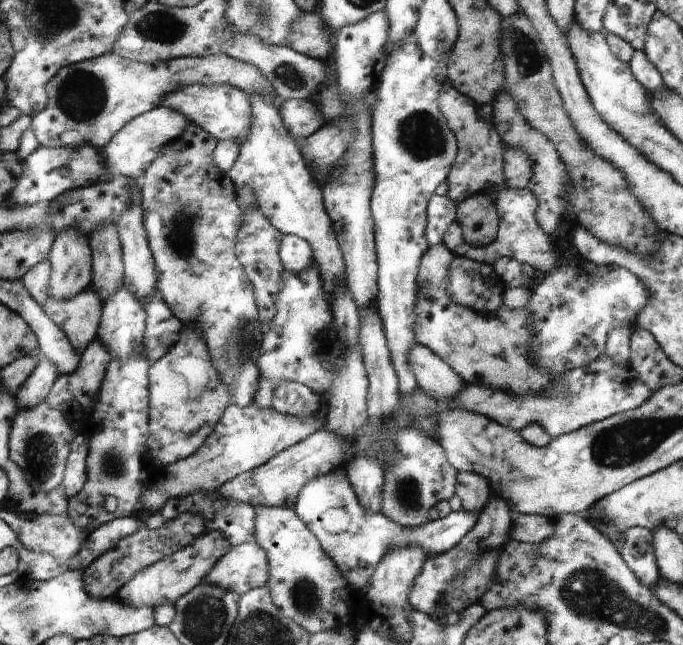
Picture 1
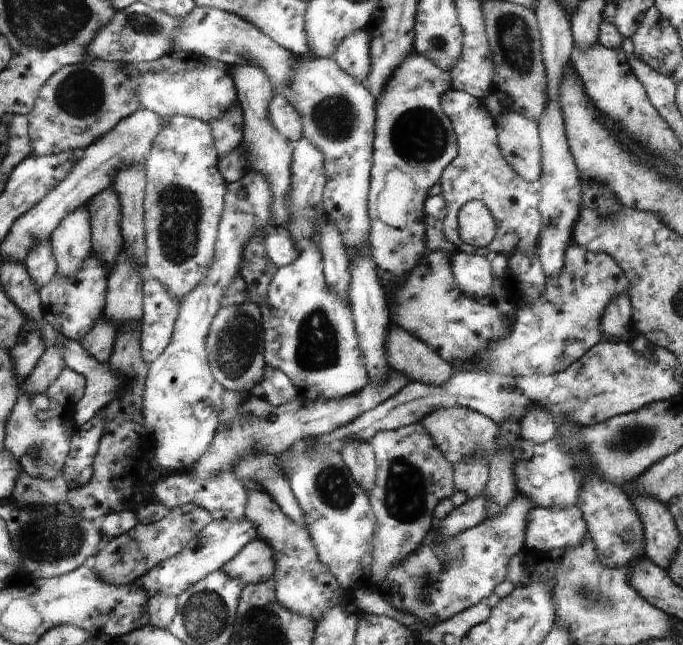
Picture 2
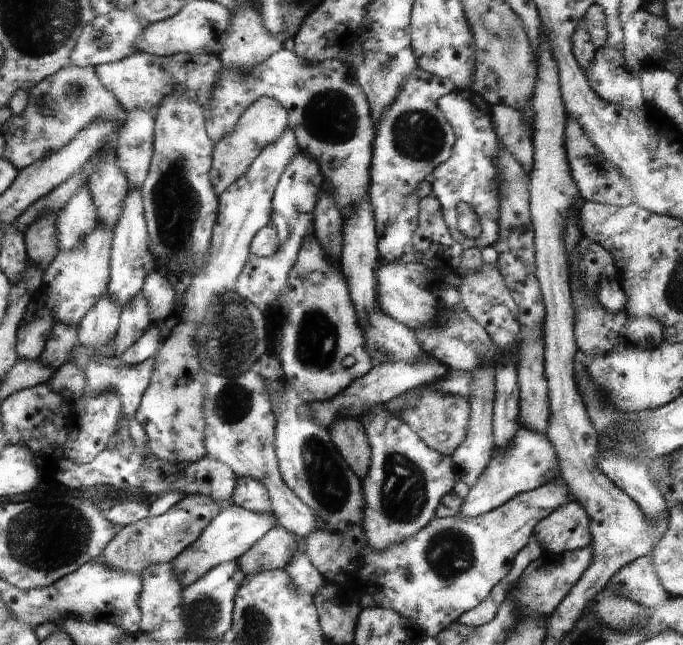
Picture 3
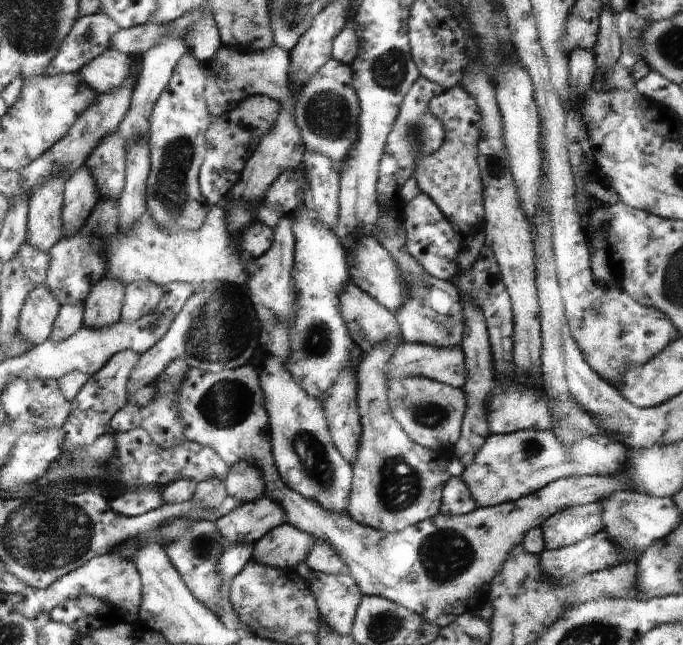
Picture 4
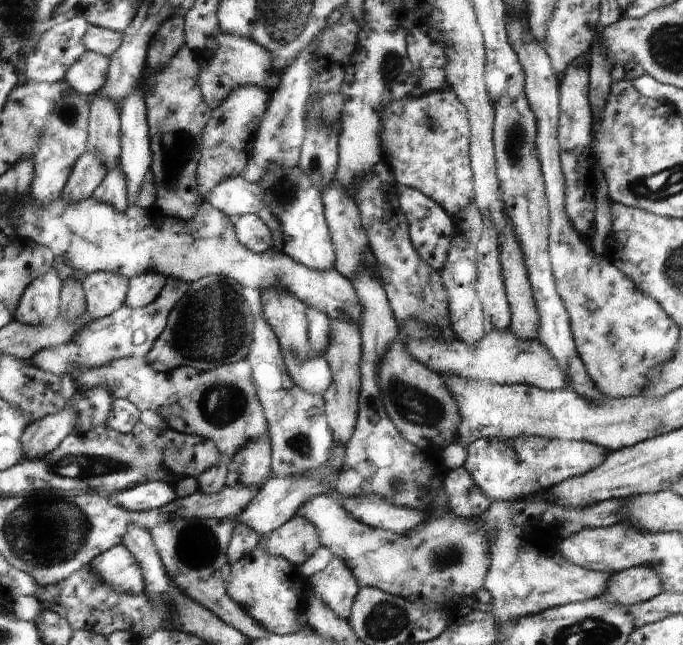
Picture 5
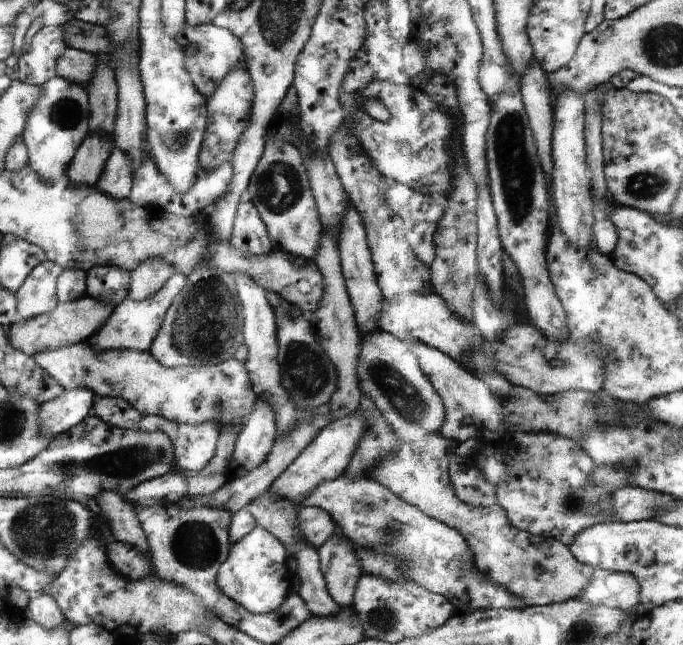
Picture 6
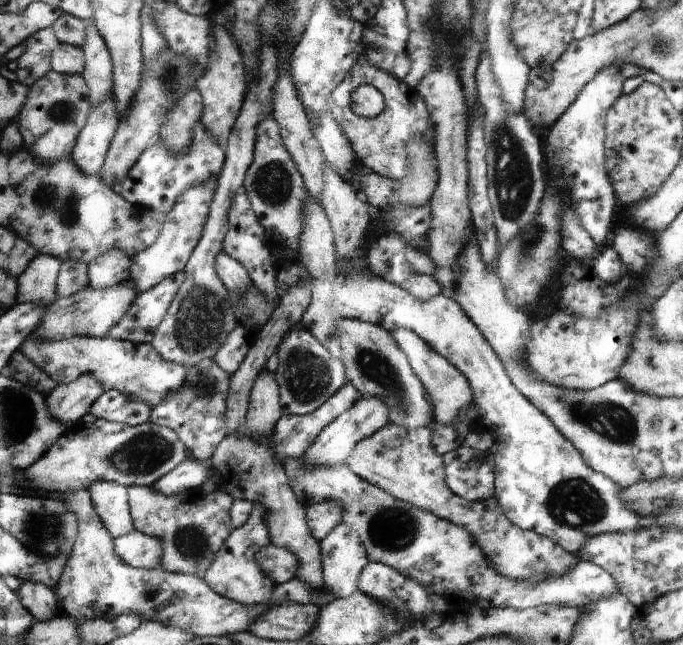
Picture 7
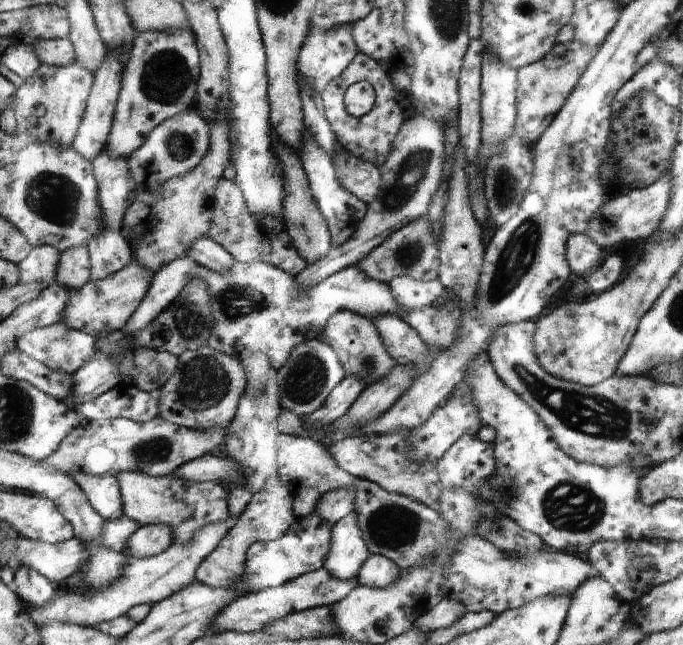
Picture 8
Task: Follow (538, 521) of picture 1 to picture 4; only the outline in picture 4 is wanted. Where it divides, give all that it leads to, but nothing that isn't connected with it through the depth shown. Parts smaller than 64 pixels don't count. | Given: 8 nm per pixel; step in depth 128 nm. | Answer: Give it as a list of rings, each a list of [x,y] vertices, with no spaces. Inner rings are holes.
[[[596,503],[578,505],[552,515],[541,524],[546,549],[559,549],[593,537],[604,526]]]

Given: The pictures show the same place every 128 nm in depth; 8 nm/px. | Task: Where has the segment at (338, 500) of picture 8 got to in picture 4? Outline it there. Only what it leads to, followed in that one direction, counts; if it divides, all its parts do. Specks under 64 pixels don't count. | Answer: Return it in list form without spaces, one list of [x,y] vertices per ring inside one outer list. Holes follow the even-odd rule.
[[[286,522],[253,545],[252,559],[276,568],[298,567],[308,558],[313,543],[310,534]]]

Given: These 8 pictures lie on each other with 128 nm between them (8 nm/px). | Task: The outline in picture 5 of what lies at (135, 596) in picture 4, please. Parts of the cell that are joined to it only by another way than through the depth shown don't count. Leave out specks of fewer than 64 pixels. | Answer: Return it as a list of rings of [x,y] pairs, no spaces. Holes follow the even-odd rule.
[[[122,544],[95,556],[89,566],[100,580],[106,580],[119,593],[138,595],[145,590],[141,566]]]

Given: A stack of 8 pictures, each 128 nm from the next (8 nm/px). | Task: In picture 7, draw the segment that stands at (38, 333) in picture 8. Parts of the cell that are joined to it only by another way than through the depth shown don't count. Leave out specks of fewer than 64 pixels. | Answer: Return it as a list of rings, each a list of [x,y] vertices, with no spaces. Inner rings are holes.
[[[75,336],[69,339],[55,340],[32,338],[24,343],[26,356],[29,356],[38,368],[49,373],[57,384],[68,384],[84,375],[94,375],[104,386],[104,390],[116,389],[134,400],[146,400],[148,404],[158,404],[174,396],[184,382],[190,382],[189,368],[178,366],[162,358],[151,343],[134,344],[130,341],[112,340],[106,337]]]

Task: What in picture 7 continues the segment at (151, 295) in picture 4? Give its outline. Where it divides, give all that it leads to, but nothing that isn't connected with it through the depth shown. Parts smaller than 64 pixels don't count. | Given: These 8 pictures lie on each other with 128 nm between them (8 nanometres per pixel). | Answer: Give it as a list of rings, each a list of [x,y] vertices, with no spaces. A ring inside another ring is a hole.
[[[217,178],[208,181],[208,184],[198,188],[190,188],[184,192],[184,196],[178,198],[174,210],[168,214],[170,220],[164,226],[161,234],[158,235],[156,242],[146,248],[144,252],[137,252],[131,260],[134,260],[134,266],[131,264],[130,280],[134,282],[133,288],[138,294],[150,290],[153,286],[158,286],[162,280],[168,279],[169,276],[182,273],[188,266],[188,258],[192,258],[194,247],[201,240],[204,222],[208,218],[208,204],[214,199],[214,190],[217,188]]]

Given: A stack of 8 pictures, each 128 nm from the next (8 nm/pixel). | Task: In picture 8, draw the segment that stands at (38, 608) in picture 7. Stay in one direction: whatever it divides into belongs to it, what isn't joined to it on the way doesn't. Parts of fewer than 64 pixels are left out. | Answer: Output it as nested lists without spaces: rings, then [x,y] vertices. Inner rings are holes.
[[[24,566],[18,576],[16,576],[16,584],[18,584],[18,594],[24,602],[28,602],[29,606],[38,607],[38,604],[50,602],[52,596],[56,596],[52,584],[38,574],[36,570]]]

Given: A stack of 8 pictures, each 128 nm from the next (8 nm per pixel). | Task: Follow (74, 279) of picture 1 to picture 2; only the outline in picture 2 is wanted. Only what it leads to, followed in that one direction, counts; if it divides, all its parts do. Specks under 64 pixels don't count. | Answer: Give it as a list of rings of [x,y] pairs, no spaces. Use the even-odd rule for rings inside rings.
[[[78,207],[74,212],[67,214],[53,230],[49,241],[57,264],[57,274],[70,279],[76,276],[77,272],[84,268],[85,260],[92,256],[92,228],[88,208]]]

